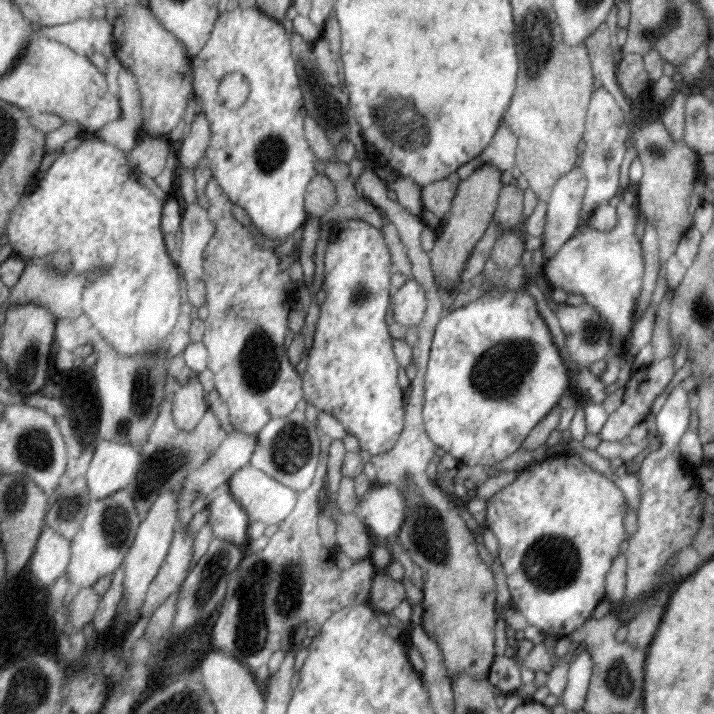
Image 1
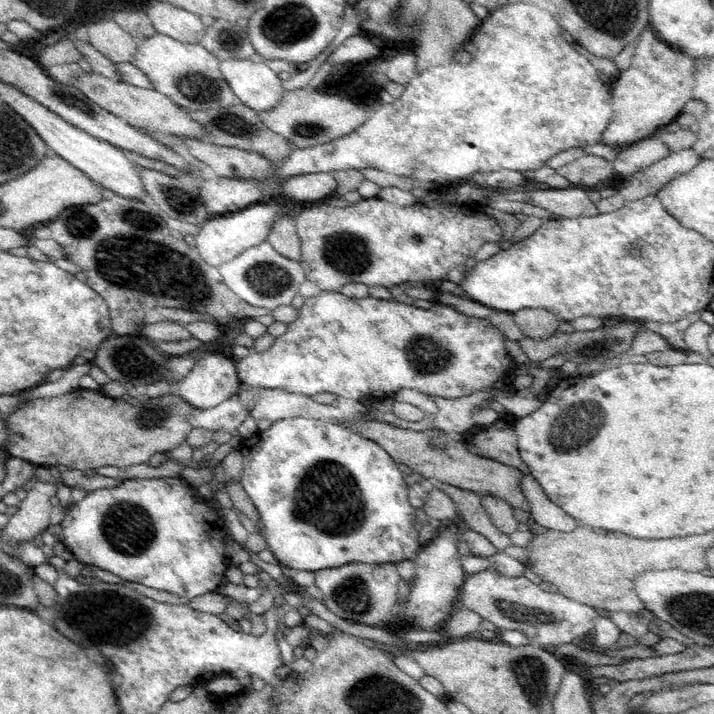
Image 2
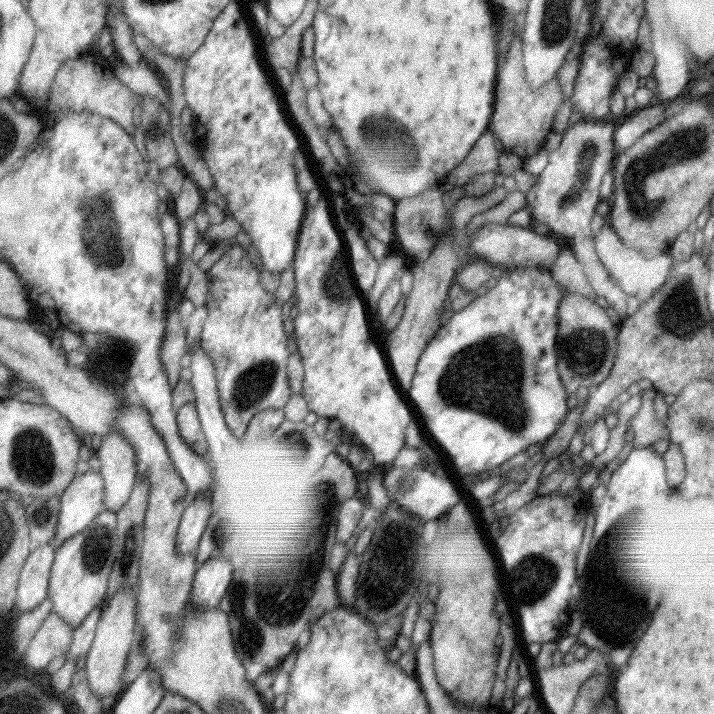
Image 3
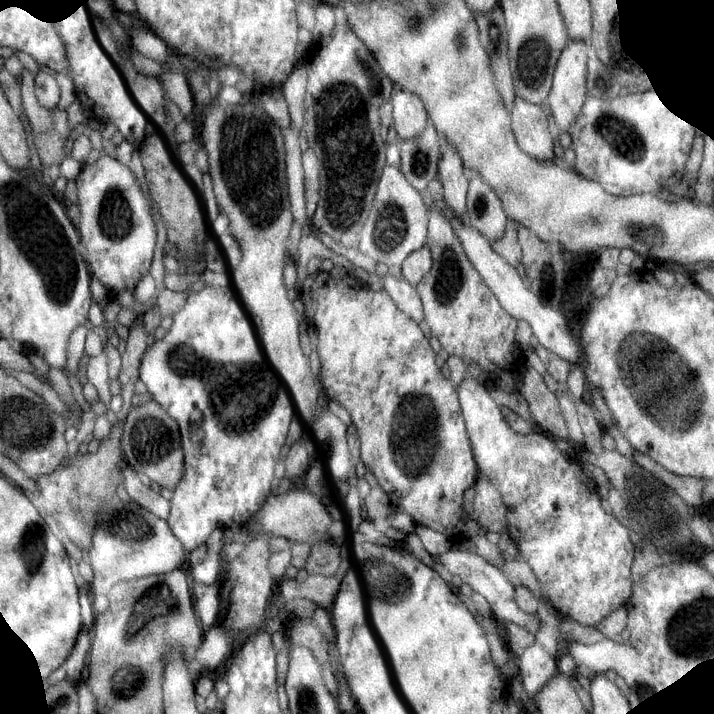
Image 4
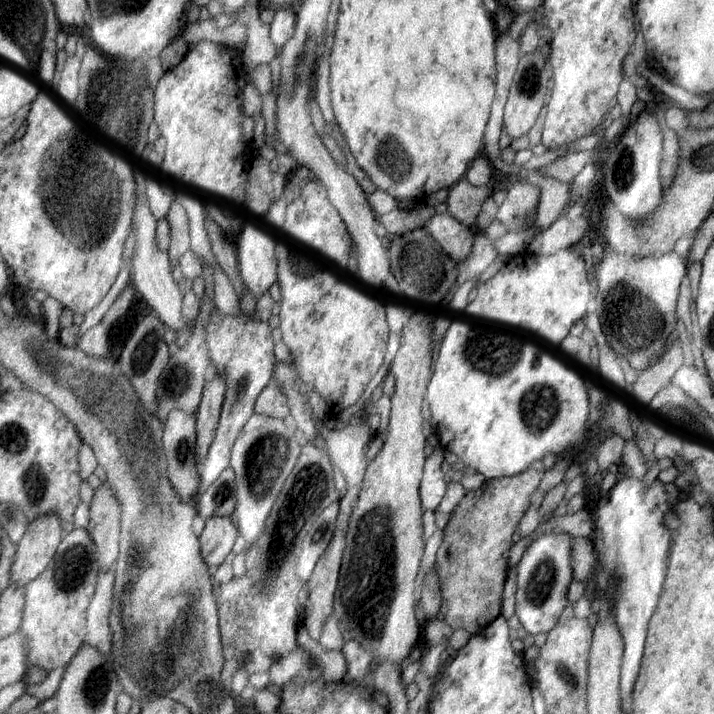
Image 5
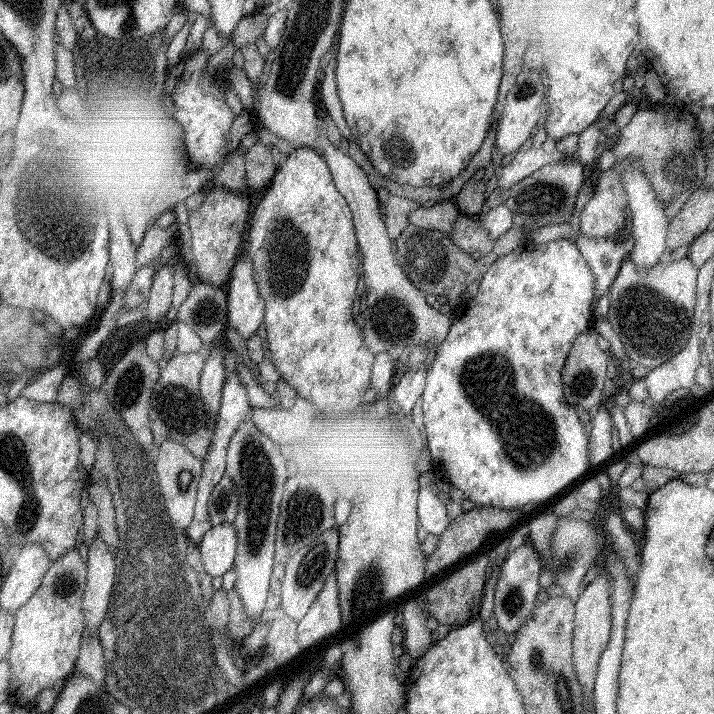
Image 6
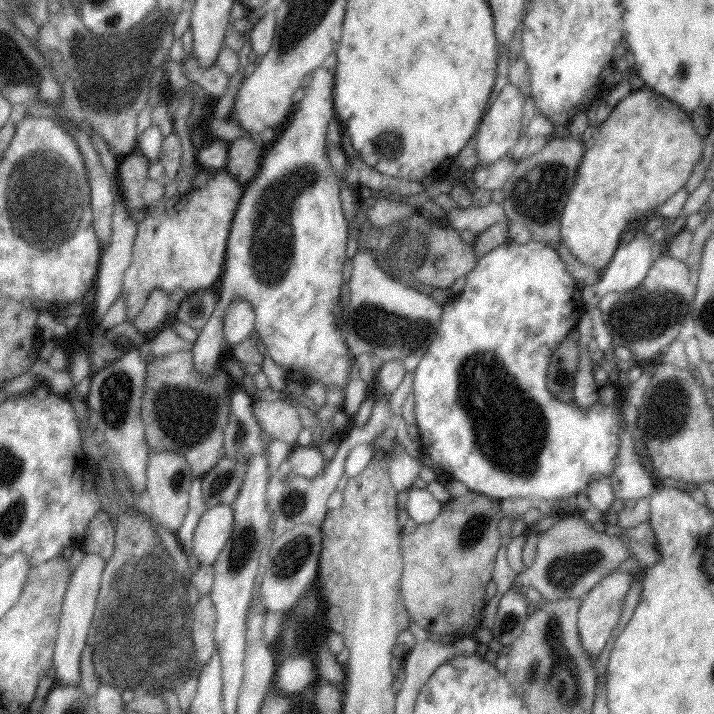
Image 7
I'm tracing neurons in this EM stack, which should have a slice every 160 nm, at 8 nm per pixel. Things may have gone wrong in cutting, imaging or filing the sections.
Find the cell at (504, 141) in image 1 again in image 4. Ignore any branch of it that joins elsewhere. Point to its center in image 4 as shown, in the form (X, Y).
(321, 589)

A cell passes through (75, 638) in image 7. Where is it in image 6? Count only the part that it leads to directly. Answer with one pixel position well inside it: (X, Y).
(102, 560)

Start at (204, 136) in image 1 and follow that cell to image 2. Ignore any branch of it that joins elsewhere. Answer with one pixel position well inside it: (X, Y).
(574, 205)

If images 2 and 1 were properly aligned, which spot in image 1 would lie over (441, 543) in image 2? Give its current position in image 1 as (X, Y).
(535, 257)

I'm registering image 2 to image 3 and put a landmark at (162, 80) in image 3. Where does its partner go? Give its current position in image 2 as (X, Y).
(646, 172)

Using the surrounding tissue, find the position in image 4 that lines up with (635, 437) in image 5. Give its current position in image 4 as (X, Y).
(82, 362)

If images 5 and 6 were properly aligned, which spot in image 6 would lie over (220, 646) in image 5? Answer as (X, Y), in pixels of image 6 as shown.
(227, 669)

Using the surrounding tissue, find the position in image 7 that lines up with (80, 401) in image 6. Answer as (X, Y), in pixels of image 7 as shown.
(76, 395)

